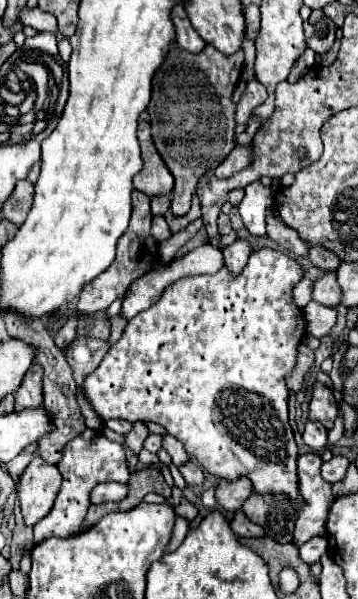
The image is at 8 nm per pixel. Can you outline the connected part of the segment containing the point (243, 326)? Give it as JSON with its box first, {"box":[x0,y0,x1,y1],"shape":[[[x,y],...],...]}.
{"box":[82,249,306,511],"shape":[[[260,249],[254,251],[250,255],[248,265],[244,267],[244,271],[238,277],[232,277],[228,273],[226,267],[222,267],[216,275],[200,275],[200,277],[184,277],[176,283],[172,283],[160,297],[160,301],[156,305],[152,305],[150,309],[138,313],[136,317],[132,317],[122,333],[122,337],[110,347],[108,355],[102,359],[102,363],[90,373],[86,375],[84,383],[82,383],[82,391],[84,397],[88,399],[88,403],[92,405],[92,409],[96,411],[96,415],[102,421],[108,419],[126,419],[130,423],[134,421],[154,421],[160,423],[162,427],[166,427],[166,431],[170,435],[174,435],[178,441],[184,443],[188,455],[192,459],[196,459],[206,471],[210,471],[216,477],[222,477],[226,481],[236,481],[240,477],[248,477],[252,481],[252,489],[256,493],[282,493],[286,495],[294,509],[298,511],[304,501],[300,497],[298,491],[298,469],[296,469],[296,459],[298,459],[298,451],[296,451],[296,441],[294,441],[294,433],[292,427],[288,423],[288,387],[286,387],[286,375],[294,369],[296,365],[296,353],[298,353],[298,345],[304,339],[306,333],[306,321],[302,315],[302,309],[298,309],[292,303],[292,287],[296,281],[300,281],[302,277],[302,269],[300,265],[290,259],[286,253],[274,251],[274,249]]]}

